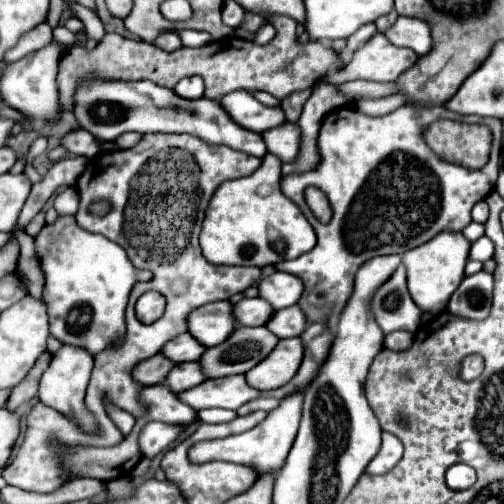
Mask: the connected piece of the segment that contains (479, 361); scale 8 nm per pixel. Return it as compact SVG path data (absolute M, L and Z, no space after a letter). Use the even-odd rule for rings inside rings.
M468 355L464 361L462 361L462 379L464 381L472 381L476 379L484 369L484 359L480 355Z

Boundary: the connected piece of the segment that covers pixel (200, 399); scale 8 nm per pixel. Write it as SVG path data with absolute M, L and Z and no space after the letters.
M228 375L224 379L208 379L200 383L200 387L192 387L192 391L180 393L180 399L188 403L192 409L238 409L244 403L260 397L260 391L250 387L244 375Z

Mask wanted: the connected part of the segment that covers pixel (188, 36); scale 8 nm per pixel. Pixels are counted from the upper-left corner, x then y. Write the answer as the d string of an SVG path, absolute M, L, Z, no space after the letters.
M175 31L182 37L182 43L188 45L188 47L202 47L206 43L212 41L212 35L210 33L204 33L204 31Z

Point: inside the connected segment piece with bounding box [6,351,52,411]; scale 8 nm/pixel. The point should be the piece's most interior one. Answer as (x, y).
(25, 391)

